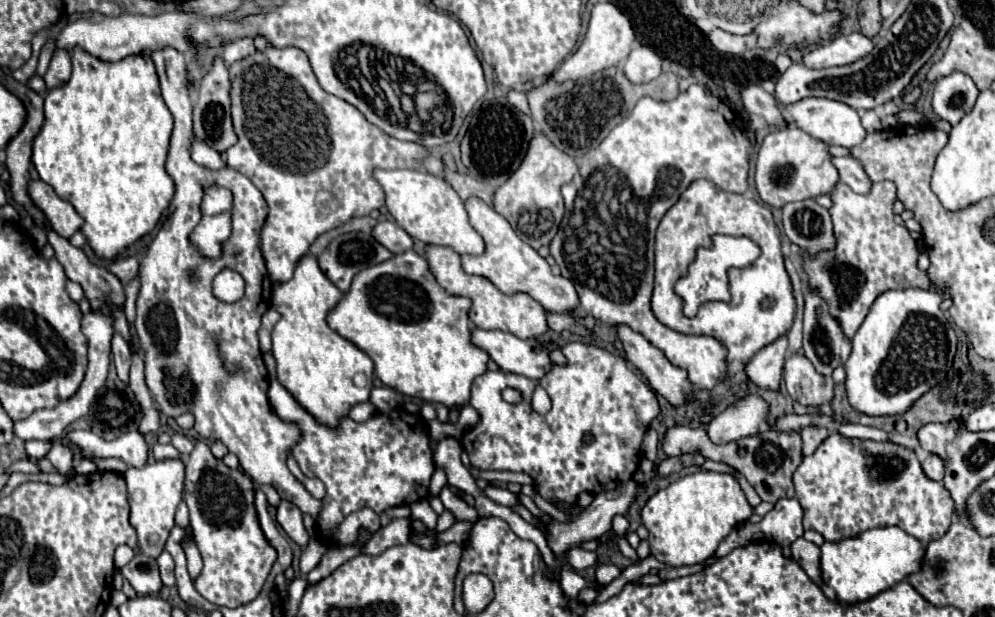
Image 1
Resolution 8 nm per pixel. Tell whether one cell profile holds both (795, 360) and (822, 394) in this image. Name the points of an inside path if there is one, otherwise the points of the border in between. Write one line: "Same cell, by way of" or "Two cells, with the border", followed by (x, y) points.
Same cell, by way of (815, 381)

